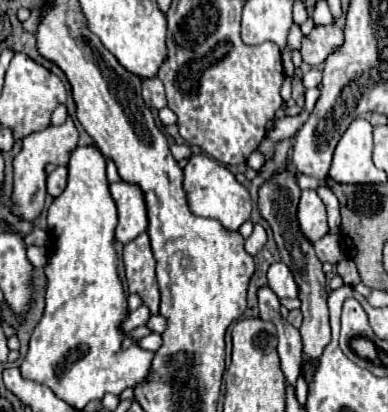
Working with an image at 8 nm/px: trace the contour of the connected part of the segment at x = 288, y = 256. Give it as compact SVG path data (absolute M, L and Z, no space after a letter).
M277 171L271 175L269 181L265 181L259 189L259 209L263 219L273 229L281 261L291 269L295 283L299 287L299 299L301 299L301 313L303 323L299 327L301 339L303 339L303 377L307 383L311 383L311 377L315 377L317 365L319 365L319 353L329 345L331 341L331 327L329 327L329 309L327 309L327 287L325 287L325 273L321 269L321 261L315 257L315 251L311 249L311 243L301 235L295 213L299 203L301 189L297 187L293 175L289 171Z

